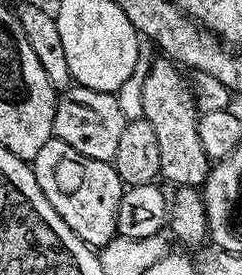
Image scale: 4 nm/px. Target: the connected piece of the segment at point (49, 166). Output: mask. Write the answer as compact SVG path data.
M52 138L41 145L33 160L33 170L41 193L57 209L61 221L77 233L77 237L92 249L102 249L110 239L116 238L117 205L121 205L125 185L119 179L114 166L105 161L93 161L65 145L65 141Z

